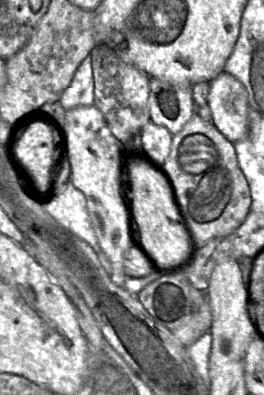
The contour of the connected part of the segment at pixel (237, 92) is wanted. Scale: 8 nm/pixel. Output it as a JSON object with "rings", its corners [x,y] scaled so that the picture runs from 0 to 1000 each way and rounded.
{"rings":[[[841,182],[795,208],[784,261],[814,322],[890,362],[939,337],[939,241],[883,190]]]}

